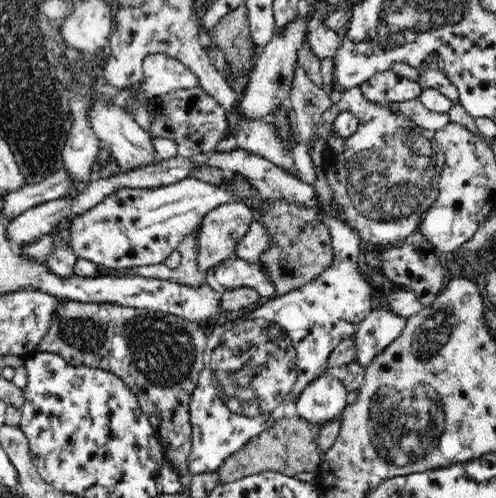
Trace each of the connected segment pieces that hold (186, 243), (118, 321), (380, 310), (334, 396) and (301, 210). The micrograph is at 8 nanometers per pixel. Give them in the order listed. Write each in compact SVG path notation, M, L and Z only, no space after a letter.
M195 231L185 236L181 242L181 262L176 270L169 269L164 263L150 266L136 266L132 268L136 275L144 277L158 277L175 282L180 286L202 288L207 284L205 271L199 266L197 240Z
M56 295L55 313L37 351L56 353L72 365L90 365L108 370L120 377L138 397L139 405L148 415L156 438L163 446L165 457L180 477L189 474L188 456L191 452L189 400L203 369L203 352L207 337L196 321L152 309L135 309L113 302L82 302Z
M377 307L363 318L354 334L356 356L354 359L365 366L388 343L393 343L402 334L407 318L396 313L390 307Z
M332 374L309 382L294 400L297 413L308 422L323 425L339 418L348 406L344 383Z
M271 198L257 211L256 220L267 232L267 247L258 255L257 262L264 267L267 279L275 288L276 297L306 286L328 266L332 266L329 228L321 221L314 207L284 198Z

